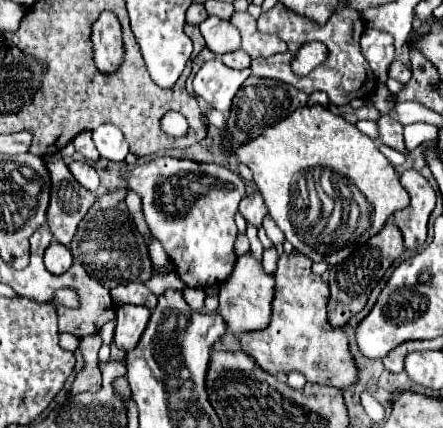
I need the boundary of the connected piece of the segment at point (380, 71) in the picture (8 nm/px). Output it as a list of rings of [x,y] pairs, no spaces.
[[[367,30],[361,36],[361,52],[367,58],[377,80],[381,84],[385,84],[389,64],[395,60],[393,36],[383,30]]]

